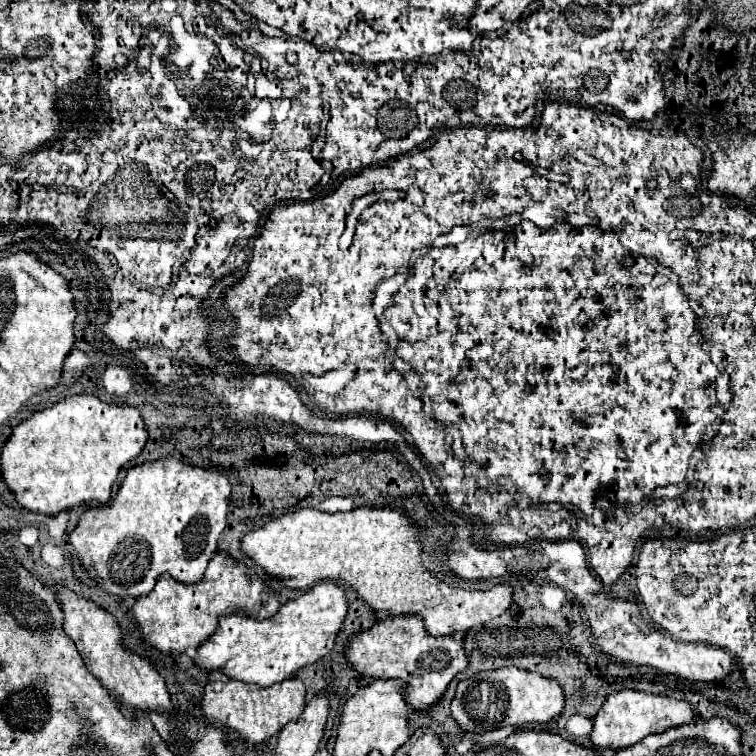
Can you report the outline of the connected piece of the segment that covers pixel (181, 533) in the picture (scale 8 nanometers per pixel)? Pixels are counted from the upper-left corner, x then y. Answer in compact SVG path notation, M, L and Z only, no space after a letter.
M174 457L140 463L128 469L118 495L110 503L82 513L78 525L70 533L70 543L74 545L84 571L88 575L94 571L98 585L110 595L142 597L154 589L156 579L166 571L176 581L194 585L198 579L202 579L206 565L216 551L218 535L226 525L228 501L230 483L224 475L196 469Z

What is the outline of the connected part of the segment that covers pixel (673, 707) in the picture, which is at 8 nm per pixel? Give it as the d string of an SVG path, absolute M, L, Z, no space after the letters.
M622 689L608 695L604 705L600 707L598 715L594 717L590 741L596 747L608 747L616 751L642 741L650 733L664 733L666 729L680 727L684 723L690 723L692 719L694 719L694 711L686 701L678 701L662 695L650 695L636 689Z

